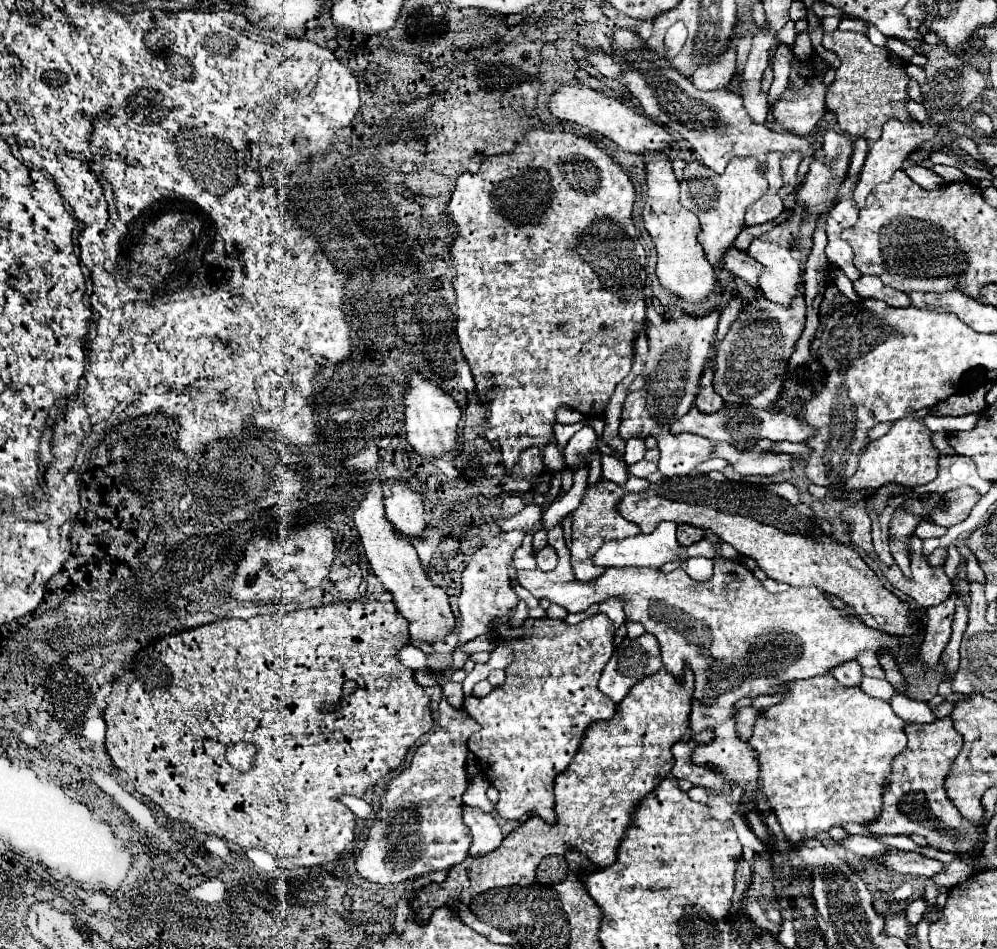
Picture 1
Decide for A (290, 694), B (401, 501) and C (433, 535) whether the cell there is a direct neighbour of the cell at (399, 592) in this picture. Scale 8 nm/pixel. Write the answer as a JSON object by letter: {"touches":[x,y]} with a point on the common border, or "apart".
{"A":{"touches":[405,619]},"B":{"touches":[391,522]},"C":{"touches":[415,550]}}

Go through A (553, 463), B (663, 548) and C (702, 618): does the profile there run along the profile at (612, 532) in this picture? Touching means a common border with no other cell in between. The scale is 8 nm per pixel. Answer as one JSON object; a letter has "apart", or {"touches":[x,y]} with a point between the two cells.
{"A":"apart","B":{"touches":[610,541]},"C":{"touches":[586,581]}}

